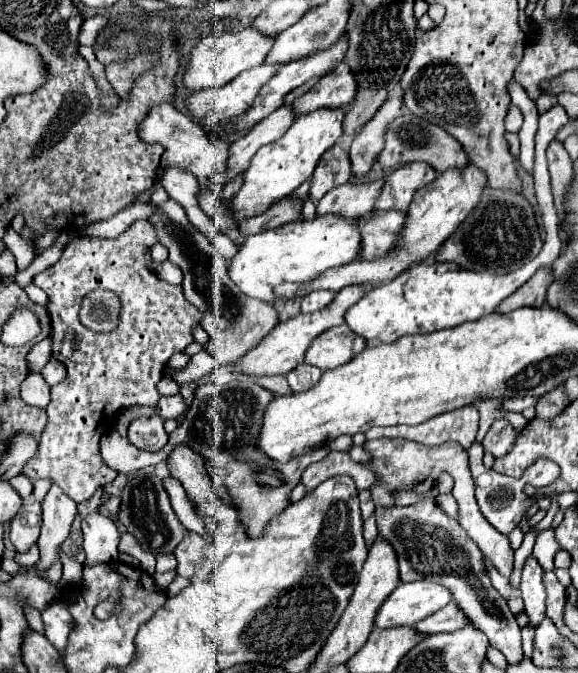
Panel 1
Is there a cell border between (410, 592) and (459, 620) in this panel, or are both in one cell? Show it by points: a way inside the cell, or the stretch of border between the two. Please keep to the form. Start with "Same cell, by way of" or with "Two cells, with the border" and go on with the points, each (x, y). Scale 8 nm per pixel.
Two cells, with the border (414, 627), (419, 621), (440, 611), (453, 600)

